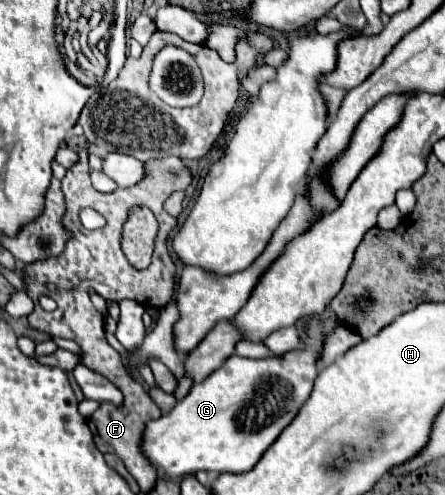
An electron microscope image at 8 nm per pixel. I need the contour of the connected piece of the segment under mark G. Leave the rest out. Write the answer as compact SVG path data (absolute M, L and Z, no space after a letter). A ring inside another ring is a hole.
M309 319L303 329L305 347L289 351L285 357L245 359L231 355L201 385L193 385L187 397L167 415L149 421L143 435L143 453L171 479L181 479L201 469L217 473L243 473L253 469L307 401L319 371L323 339L329 325L345 327L345 321Z

